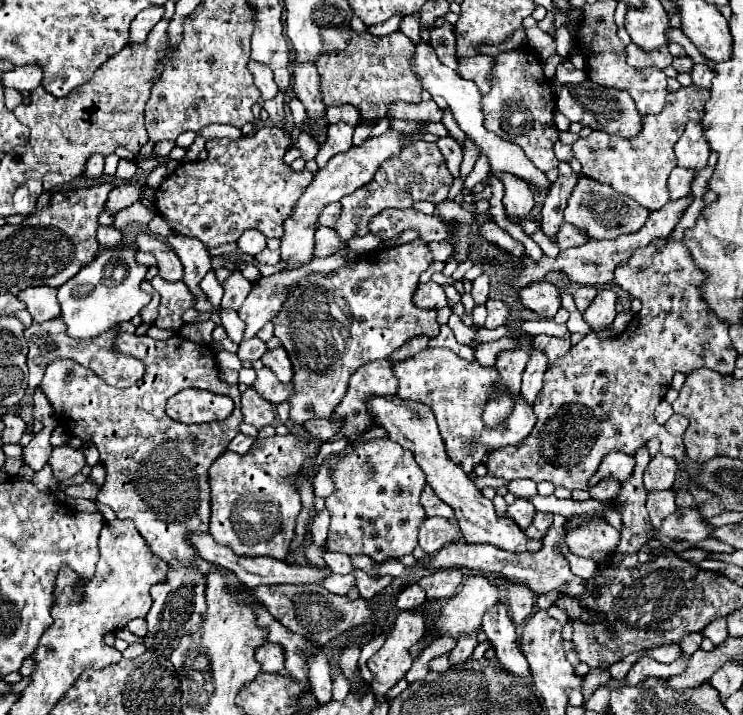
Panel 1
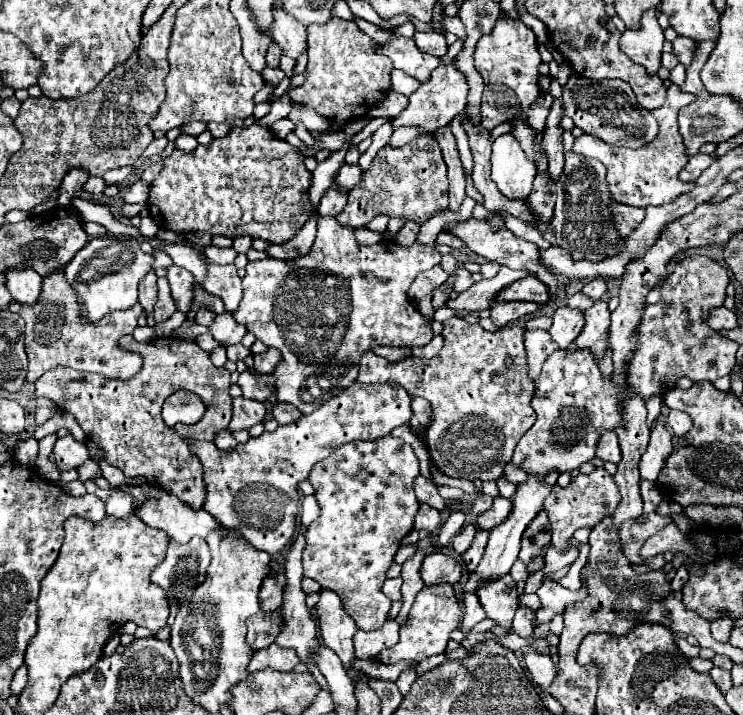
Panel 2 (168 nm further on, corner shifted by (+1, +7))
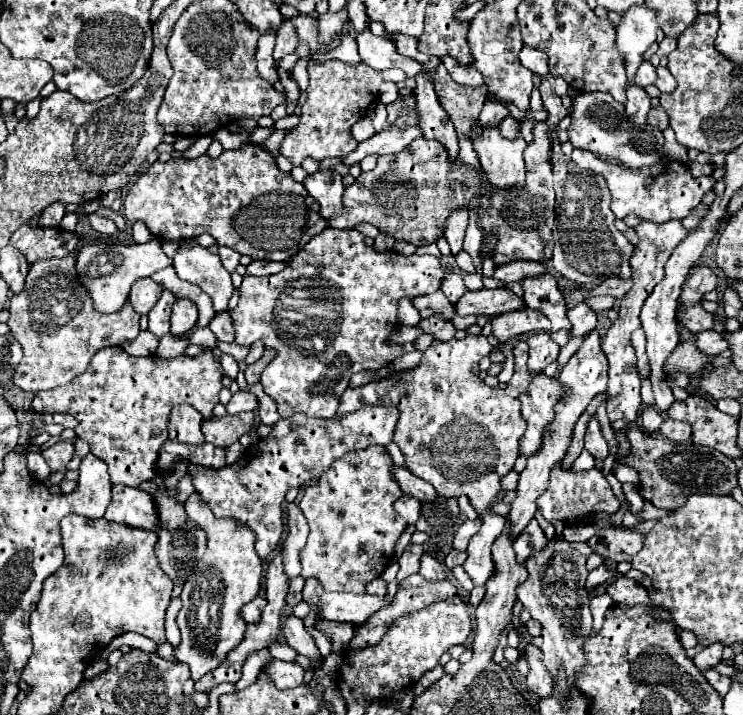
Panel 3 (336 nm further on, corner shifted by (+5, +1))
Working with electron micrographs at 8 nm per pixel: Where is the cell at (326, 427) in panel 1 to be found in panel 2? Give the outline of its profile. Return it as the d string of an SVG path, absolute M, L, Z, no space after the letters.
M276 402L272 406L272 416L278 424L290 424L290 422L296 422L298 416L302 416L302 412L298 408L294 408L292 404L282 404L282 402Z

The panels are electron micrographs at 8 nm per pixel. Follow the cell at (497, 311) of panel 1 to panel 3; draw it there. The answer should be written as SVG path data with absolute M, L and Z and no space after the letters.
M530 308L498 314L492 318L492 334L502 342L518 334L548 332L548 330L550 330L550 320L542 312Z

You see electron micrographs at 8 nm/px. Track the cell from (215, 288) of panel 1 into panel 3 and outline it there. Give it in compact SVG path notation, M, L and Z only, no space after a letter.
M158 240L146 244L86 244L76 252L76 272L82 272L82 286L88 290L94 310L102 314L118 312L126 304L130 288L138 278L152 276L156 270L168 266L172 266L172 258L162 252Z

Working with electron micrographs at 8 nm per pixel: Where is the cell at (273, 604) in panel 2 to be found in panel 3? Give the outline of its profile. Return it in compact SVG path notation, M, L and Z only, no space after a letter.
M262 596L254 598L252 602L246 604L246 610L242 610L242 618L246 618L248 624L254 624L260 618L260 612L264 606L266 606L266 598L262 598Z

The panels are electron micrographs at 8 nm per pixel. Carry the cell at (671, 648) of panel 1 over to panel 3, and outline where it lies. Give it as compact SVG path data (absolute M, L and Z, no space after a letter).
M714 642L710 646L704 646L704 650L694 656L696 668L702 670L702 672L706 672L710 666L718 664L722 660L722 650L724 650L724 644L720 644L720 642Z

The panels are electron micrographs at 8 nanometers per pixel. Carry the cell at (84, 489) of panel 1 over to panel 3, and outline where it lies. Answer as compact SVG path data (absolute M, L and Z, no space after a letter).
M112 486L112 500L106 508L106 518L142 530L160 530L158 506L148 492L130 486Z

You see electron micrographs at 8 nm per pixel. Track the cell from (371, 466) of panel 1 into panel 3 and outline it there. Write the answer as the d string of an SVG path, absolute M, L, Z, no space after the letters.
M370 446L334 460L334 466L318 478L318 484L304 490L300 510L308 520L310 534L306 550L302 550L302 578L316 578L326 592L366 594L364 586L378 578L386 564L394 558L396 540L408 526L394 510L394 502L402 496L402 490L392 474L392 468L394 462L384 446Z

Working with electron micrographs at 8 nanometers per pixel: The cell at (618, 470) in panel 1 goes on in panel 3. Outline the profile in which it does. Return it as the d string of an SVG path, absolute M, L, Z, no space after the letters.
M592 418L592 422L588 424L588 432L586 432L586 438L584 438L584 448L600 462L604 462L610 454L608 450L608 442L604 440L604 434L600 430L600 422L596 418Z

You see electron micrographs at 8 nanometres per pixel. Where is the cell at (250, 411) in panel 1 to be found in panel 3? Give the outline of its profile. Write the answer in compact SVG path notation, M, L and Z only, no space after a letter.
M254 412L242 414L226 414L222 418L210 418L202 422L202 432L206 442L216 446L228 448L230 444L238 442L238 438L254 428Z

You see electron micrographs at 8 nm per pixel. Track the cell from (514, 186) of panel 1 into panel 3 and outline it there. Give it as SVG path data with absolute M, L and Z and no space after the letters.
M498 128L482 130L482 136L474 140L474 150L478 152L486 180L496 188L522 186L526 178L524 164L524 138L506 140L500 136Z

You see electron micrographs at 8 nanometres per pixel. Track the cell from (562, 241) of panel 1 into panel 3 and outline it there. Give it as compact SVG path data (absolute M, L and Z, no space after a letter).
M440 64L434 78L434 90L438 92L438 98L446 112L450 114L450 120L456 126L456 134L464 134L472 140L474 128L480 126L478 114L482 110L482 102L486 100L486 86L460 86L452 80L448 70Z

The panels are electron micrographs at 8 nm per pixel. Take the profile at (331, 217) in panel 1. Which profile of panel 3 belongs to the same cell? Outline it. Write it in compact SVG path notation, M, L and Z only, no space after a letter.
M316 172L304 180L304 186L312 198L320 204L320 216L330 220L342 212L342 194L344 184L338 172Z

